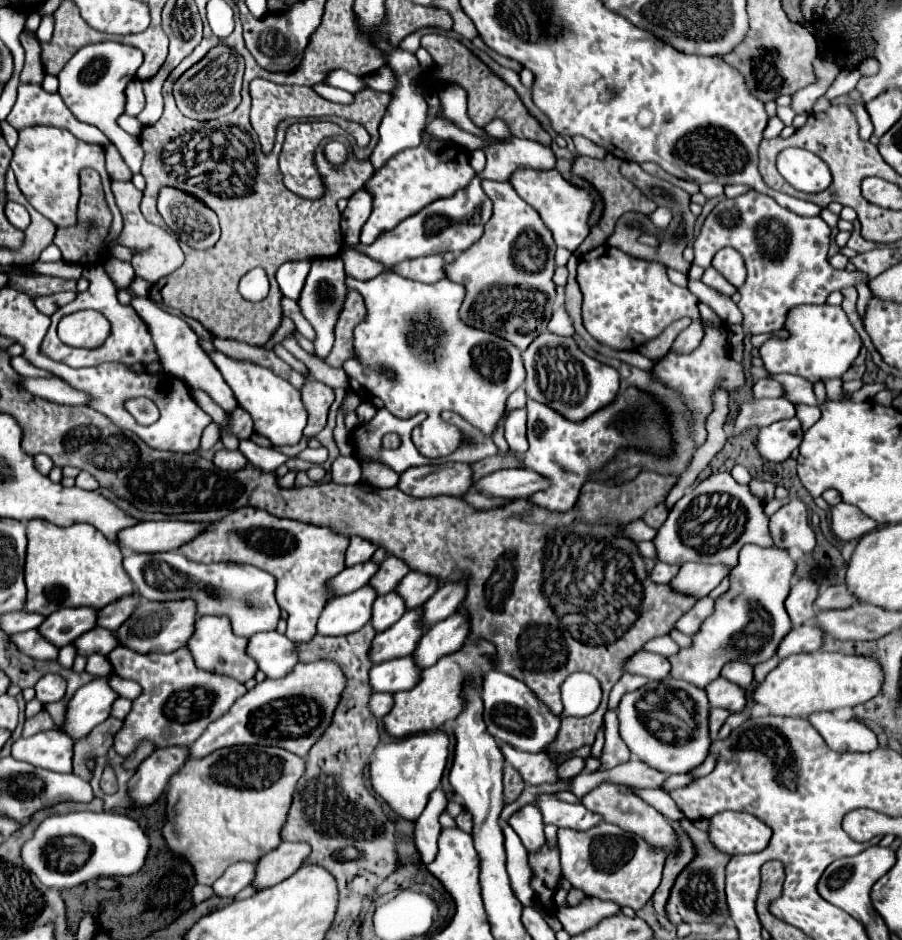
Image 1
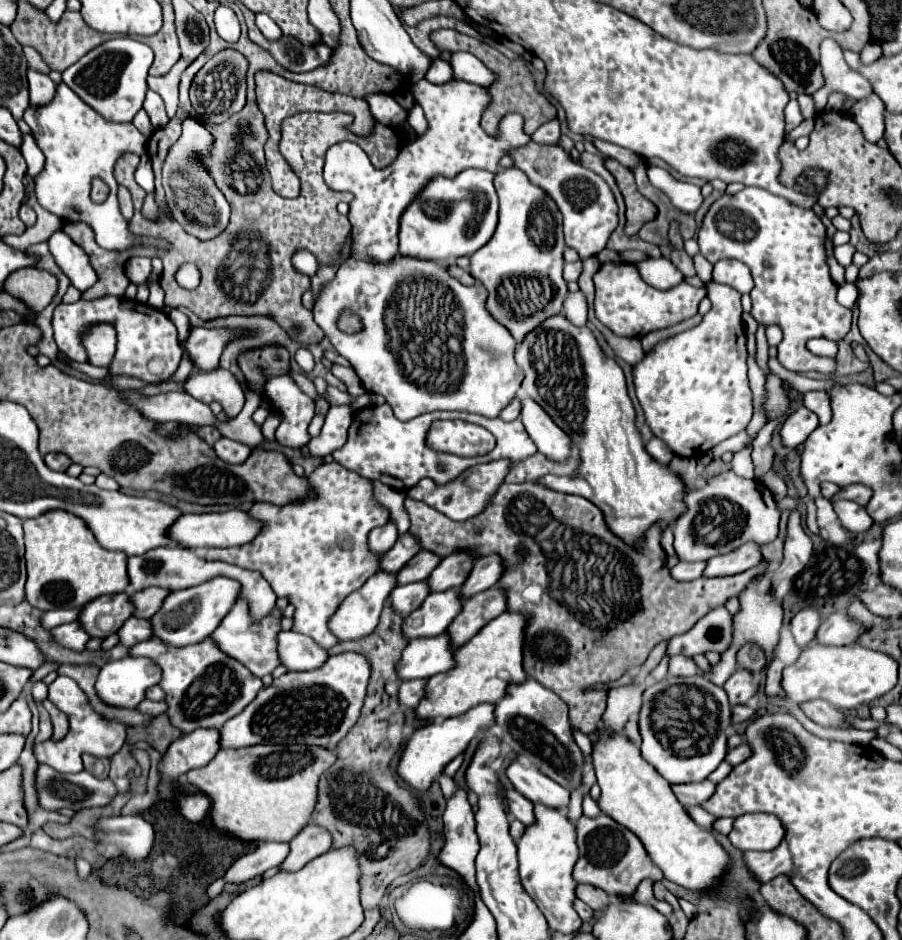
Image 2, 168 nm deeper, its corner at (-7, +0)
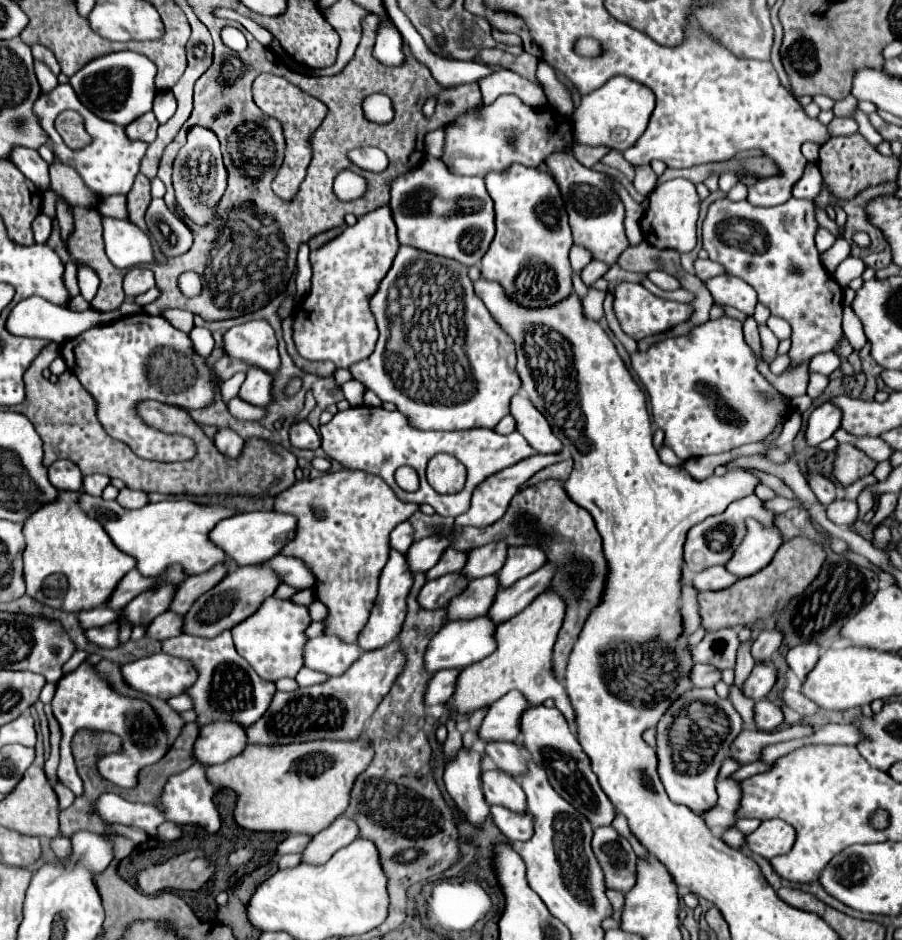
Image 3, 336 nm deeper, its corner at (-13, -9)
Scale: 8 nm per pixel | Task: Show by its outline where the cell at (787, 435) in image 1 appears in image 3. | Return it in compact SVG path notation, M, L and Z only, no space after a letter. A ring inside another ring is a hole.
M830 401L816 407L808 419L806 429L806 441L808 445L820 445L822 441L830 439L834 431L840 427L842 421L842 409Z

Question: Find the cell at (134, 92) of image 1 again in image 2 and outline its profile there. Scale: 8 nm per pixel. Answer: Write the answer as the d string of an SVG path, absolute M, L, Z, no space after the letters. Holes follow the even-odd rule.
M152 90L146 92L144 110L148 112L148 116L150 116L154 128L162 128L162 126L168 124L168 120L170 120L170 118L166 116L166 110L164 110L164 102L162 102L162 98L160 98L156 92L152 92Z

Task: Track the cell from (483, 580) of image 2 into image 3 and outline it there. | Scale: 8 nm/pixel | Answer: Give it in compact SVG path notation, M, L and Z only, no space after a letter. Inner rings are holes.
M510 547L506 565L498 571L500 585L510 587L518 579L530 575L546 563L546 555L542 555L542 547Z

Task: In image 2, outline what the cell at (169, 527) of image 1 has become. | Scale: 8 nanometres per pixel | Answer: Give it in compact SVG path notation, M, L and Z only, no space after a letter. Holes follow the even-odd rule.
M230 510L220 514L182 514L170 528L168 538L184 548L230 548L230 546L242 546L250 542L260 530L260 522L252 520L246 512Z

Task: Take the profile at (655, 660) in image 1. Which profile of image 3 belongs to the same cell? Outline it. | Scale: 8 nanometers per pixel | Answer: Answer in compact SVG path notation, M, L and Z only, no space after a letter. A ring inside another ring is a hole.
M694 665L690 679L694 687L714 687L720 681L720 671L710 665Z

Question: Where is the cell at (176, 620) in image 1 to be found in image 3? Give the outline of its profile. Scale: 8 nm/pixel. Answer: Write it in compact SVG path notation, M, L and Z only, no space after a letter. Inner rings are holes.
M268 565L236 567L236 571L226 575L226 579L222 579L222 583L218 583L218 587L210 589L206 595L202 595L192 605L192 609L186 613L184 633L212 639L212 637L220 635L222 631L232 629L240 621L244 621L246 617L254 615L258 611L258 607L262 605L262 601L268 599L270 595L274 595L278 585L280 585L278 573L274 573L274 569L270 569Z

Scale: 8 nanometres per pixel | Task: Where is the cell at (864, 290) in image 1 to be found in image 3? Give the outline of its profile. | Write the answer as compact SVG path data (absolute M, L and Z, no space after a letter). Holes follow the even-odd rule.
M818 229L818 233L816 233L816 247L818 247L820 253L830 249L834 245L834 241L836 241L836 237L828 229Z

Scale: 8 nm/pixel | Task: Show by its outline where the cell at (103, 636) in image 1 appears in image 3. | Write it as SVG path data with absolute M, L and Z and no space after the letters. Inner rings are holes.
M166 611L150 623L148 637L164 641L164 639L180 635L182 627L184 627L184 615L174 615L174 611Z

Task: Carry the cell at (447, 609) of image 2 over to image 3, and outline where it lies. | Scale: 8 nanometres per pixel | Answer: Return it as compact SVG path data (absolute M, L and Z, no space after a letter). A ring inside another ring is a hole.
M498 575L472 579L464 593L454 597L450 601L448 619L474 619L476 615L486 615L490 609L490 603L494 603L494 597L498 593Z

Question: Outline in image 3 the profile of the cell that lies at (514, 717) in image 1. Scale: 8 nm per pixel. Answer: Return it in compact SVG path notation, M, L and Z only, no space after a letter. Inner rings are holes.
M536 705L522 715L520 725L522 725L522 743L530 751L534 763L538 763L538 767L544 767L546 759L546 775L554 791L562 799L566 799L578 813L582 813L594 827L610 825L616 817L616 809L606 797L606 793L600 789L598 779L590 769L590 759L584 755L576 737L570 733L564 715L558 713L556 707L548 709L544 705Z

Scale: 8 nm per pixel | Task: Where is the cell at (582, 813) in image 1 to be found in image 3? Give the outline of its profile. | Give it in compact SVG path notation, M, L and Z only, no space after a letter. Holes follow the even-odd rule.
M488 741L484 745L484 753L486 757L490 757L496 767L500 767L502 771L510 773L512 777L520 777L522 771L526 771L526 761L520 753L520 747L516 743L510 741Z

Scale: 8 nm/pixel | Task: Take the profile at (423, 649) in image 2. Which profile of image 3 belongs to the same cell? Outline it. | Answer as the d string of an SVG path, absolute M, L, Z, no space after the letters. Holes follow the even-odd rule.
M480 615L474 619L458 619L458 621L448 621L430 641L424 663L426 669L430 673L436 673L440 669L464 669L472 663L482 661L484 657L488 657L494 649L496 649L496 639L494 639L494 631L496 631L496 623L490 623L492 619L488 615Z

